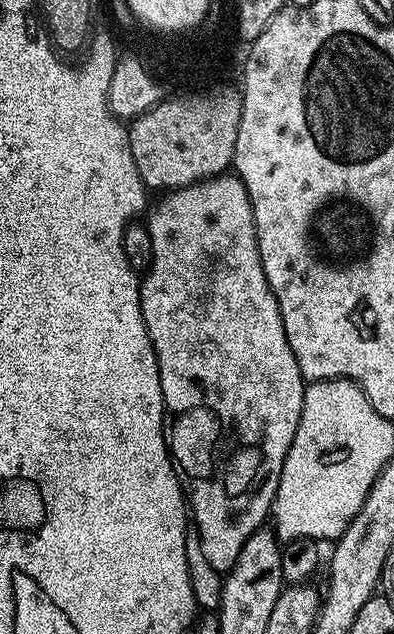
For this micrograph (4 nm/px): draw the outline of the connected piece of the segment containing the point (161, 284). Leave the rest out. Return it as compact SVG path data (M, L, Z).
M221 175L208 177L205 180L200 180L192 185L186 185L182 188L173 188L169 190L158 201L158 206L154 210L151 208L150 221L148 220L148 230L151 235L151 261L148 268L145 270L144 276L140 281L140 307L142 308L142 318L146 324L146 330L150 336L150 342L154 348L154 354L158 360L158 370L160 371L160 387L162 388L162 408L164 410L165 420L168 422L168 428L165 430L166 443L170 451L170 460L174 463L174 470L178 472L178 480L182 482L184 496L188 502L188 513L192 518L192 525L198 528L197 544L202 550L202 554L210 561L211 565L218 567L221 566L222 561L222 544L230 537L230 532L234 529L234 520L249 507L254 501L254 496L265 487L266 484L277 482L282 464L286 458L288 447L292 443L292 439L296 435L296 427L300 423L300 411L304 403L304 391L307 387L307 382L302 376L300 367L296 363L296 355L292 355L292 347L288 347L288 339L284 335L284 323L280 315L280 307L276 303L276 295L272 291L272 287L268 283L268 279L264 275L264 267L262 266L262 256L258 250L258 240L256 239L256 227L254 226L254 216L252 215L252 203L248 199L248 191L244 187L244 183L237 177L237 175Z

